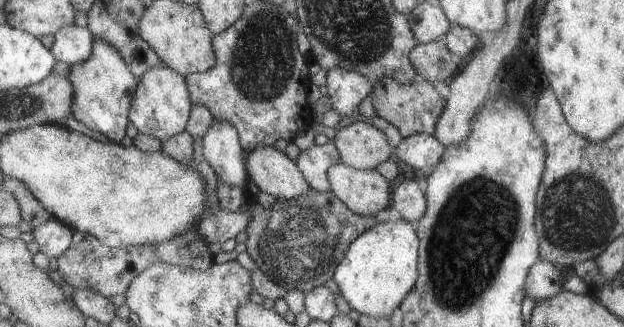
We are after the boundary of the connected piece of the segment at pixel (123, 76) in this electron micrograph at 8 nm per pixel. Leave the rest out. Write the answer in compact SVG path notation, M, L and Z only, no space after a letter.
M97 37L94 43L91 57L71 68L69 79L75 87L73 116L87 128L104 134L110 142L120 144L127 135L130 111L140 79L135 77L127 61L111 43Z

